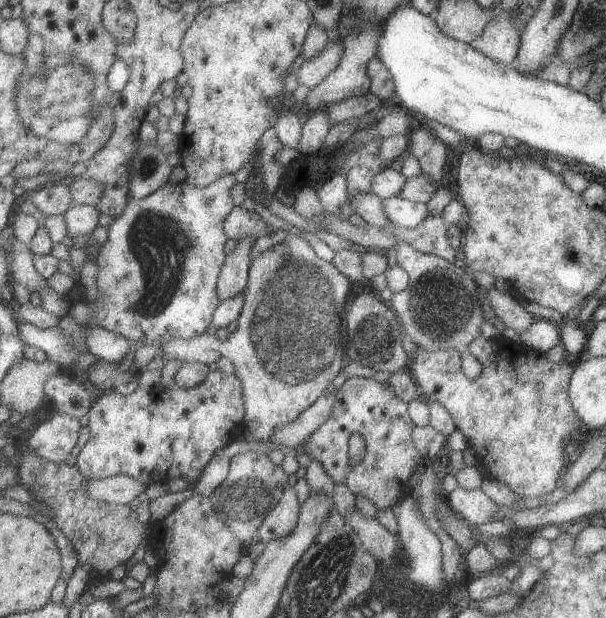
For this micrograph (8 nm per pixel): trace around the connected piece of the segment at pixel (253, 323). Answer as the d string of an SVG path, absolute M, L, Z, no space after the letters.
M288 234L284 239L284 242L279 245L274 245L263 253L254 256L249 272L249 283L245 292L246 302L243 306L243 311L238 320L238 327L236 330L229 333L226 339L220 339L216 337L216 335L208 335L208 332L189 339L184 337L172 339L164 342L164 345L162 346L163 351L159 355L161 356L164 354L164 362L167 362L172 358L176 358L181 360L183 363L190 361L195 363L212 364L212 362L216 362L218 358L226 356L232 360L236 367L235 373L243 379L245 386L245 424L252 438L261 441L263 446L266 444L270 445L270 440L277 434L277 430L280 429L282 425L296 421L306 409L309 409L322 395L324 395L324 392L332 386L332 380L340 374L340 370L343 370L346 357L348 356L346 350L347 311L350 309L354 297L357 294L360 294L363 290L367 290L371 287L369 282L368 284L364 284L363 282L353 283L345 274L342 274L336 268L336 265L332 260L323 260L320 258L320 254L316 253L317 252L314 251L314 248L310 246L303 236L300 234Z

